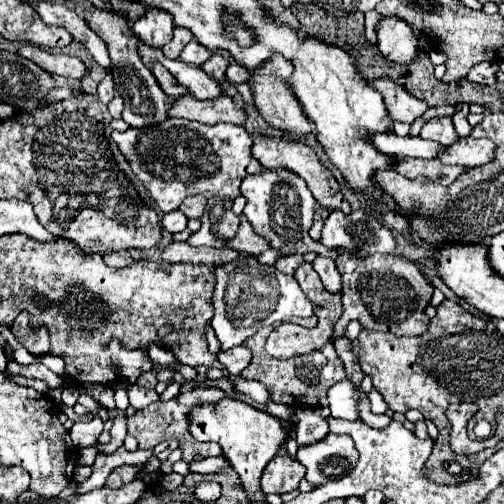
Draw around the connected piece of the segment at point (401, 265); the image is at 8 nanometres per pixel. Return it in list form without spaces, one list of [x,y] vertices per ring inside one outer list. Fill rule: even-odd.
[[[337,249],[337,271],[343,277],[343,315],[335,325],[337,335],[345,335],[345,325],[357,319],[363,329],[393,333],[393,335],[417,335],[423,333],[423,311],[433,297],[431,283],[421,275],[415,263],[395,255],[369,255],[357,257]]]

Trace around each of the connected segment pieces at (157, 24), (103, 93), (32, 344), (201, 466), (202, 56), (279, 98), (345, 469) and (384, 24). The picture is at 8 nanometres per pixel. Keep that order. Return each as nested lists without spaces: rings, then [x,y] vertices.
[[[147,9],[147,13],[135,21],[131,31],[141,43],[161,49],[169,43],[169,37],[173,37],[173,17],[159,9]]]
[[[107,73],[107,77],[99,83],[99,87],[97,87],[97,95],[99,95],[99,101],[105,103],[105,105],[115,97],[115,83],[113,83],[111,73]]]
[[[19,313],[11,325],[13,335],[17,341],[31,353],[31,355],[47,355],[49,353],[49,333],[45,327],[39,331],[29,327],[29,313]]]
[[[207,457],[201,461],[191,461],[189,463],[189,471],[191,473],[219,473],[223,467],[227,467],[229,463],[223,457]]]
[[[191,41],[181,53],[181,61],[189,63],[193,67],[201,67],[209,57],[211,57],[211,53],[207,49],[201,49],[201,45],[197,45],[197,41]]]
[[[273,57],[273,61],[269,59],[267,65],[263,65],[261,69],[257,69],[257,73],[251,75],[251,89],[253,89],[253,97],[255,97],[255,107],[261,113],[261,117],[275,129],[281,129],[283,133],[293,133],[293,135],[309,135],[315,131],[315,127],[311,125],[311,121],[305,117],[305,113],[301,111],[301,105],[297,103],[295,95],[291,93],[291,89],[285,85],[285,79],[293,73],[293,65],[289,65],[287,59],[283,57]]]
[[[327,433],[321,441],[299,447],[297,461],[306,467],[306,480],[321,485],[349,473],[357,465],[357,455],[349,435]]]
[[[385,17],[377,27],[377,47],[383,53],[385,59],[409,65],[409,61],[415,61],[419,51],[419,39],[413,33],[413,29],[399,17]]]

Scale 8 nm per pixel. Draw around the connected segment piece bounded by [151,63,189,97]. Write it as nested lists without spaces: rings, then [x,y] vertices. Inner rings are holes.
[[[153,65],[153,75],[155,75],[155,79],[159,81],[159,85],[161,85],[161,89],[167,93],[167,95],[171,95],[171,97],[181,97],[181,95],[187,95],[189,91],[185,89],[185,87],[181,87],[177,81],[175,81],[175,77],[167,71],[167,69],[163,69],[161,65]]]

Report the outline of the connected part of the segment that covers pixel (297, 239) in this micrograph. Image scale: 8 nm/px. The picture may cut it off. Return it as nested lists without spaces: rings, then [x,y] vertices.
[[[265,169],[259,175],[249,175],[243,179],[241,193],[247,197],[245,217],[253,225],[255,233],[267,239],[267,243],[279,251],[279,255],[305,255],[307,251],[315,251],[319,255],[327,255],[327,249],[321,243],[315,243],[309,237],[309,229],[313,225],[315,199],[309,193],[305,181],[287,169]]]

